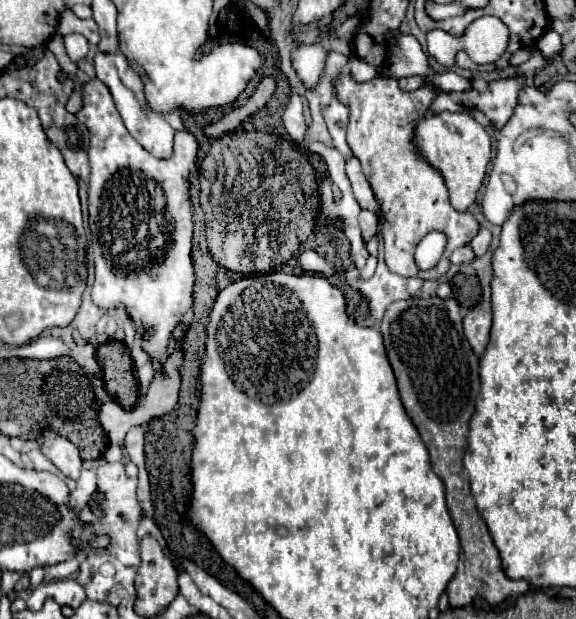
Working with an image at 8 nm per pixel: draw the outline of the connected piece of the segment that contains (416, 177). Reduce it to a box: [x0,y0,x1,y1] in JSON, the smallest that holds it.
[333,74,479,280]

